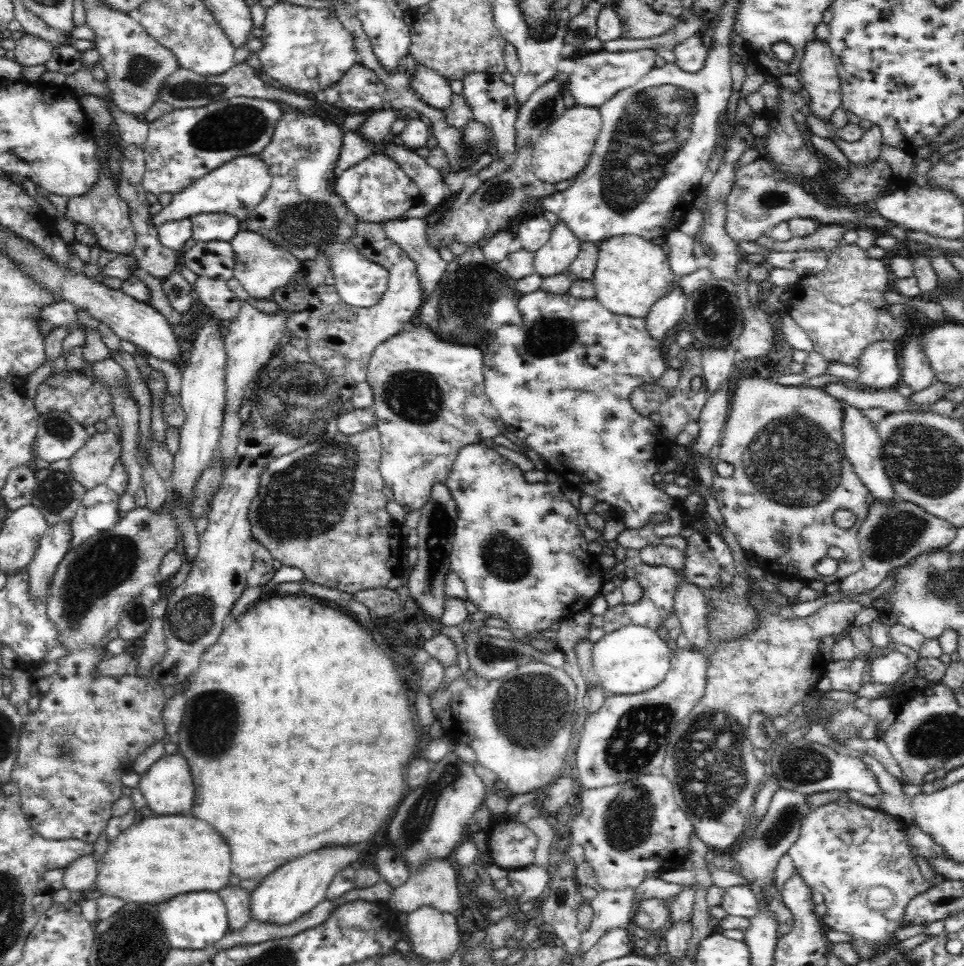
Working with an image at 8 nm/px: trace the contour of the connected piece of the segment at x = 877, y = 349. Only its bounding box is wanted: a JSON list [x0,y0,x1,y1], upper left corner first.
[856,340,901,390]

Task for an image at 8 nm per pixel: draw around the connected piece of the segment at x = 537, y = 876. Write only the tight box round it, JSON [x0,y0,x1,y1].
[508,863,551,906]

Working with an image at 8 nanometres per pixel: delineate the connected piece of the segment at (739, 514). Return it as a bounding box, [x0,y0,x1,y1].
[710,378,875,584]

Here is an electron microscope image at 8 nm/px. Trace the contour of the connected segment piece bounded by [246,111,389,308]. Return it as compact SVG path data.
M304 111L283 113L275 126L272 140L260 153L268 165L271 185L264 201L252 210L246 220L247 230L285 246L301 262L316 260L318 253L325 252L338 296L350 306L370 308L386 292L389 273L352 247L350 238L358 219L331 190L336 178L334 164L342 148L344 133L340 122L335 119L306 115Z

